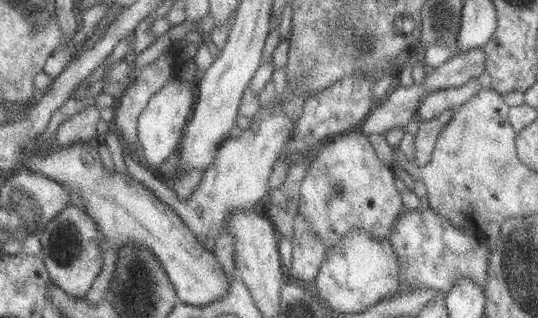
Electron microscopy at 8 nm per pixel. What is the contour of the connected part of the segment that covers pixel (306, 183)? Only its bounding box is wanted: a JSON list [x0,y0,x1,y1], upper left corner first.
[297,132,403,248]

